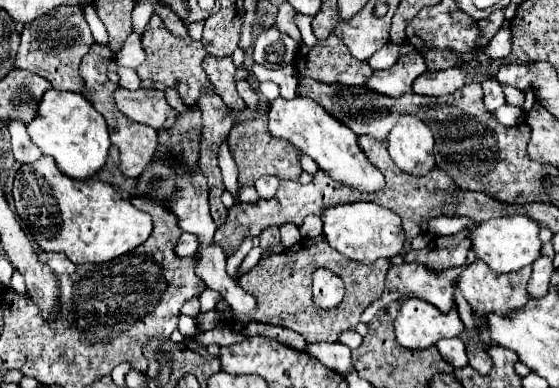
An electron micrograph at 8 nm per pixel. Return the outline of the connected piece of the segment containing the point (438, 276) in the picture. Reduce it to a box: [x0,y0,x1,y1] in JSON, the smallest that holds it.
[384,263,458,313]

